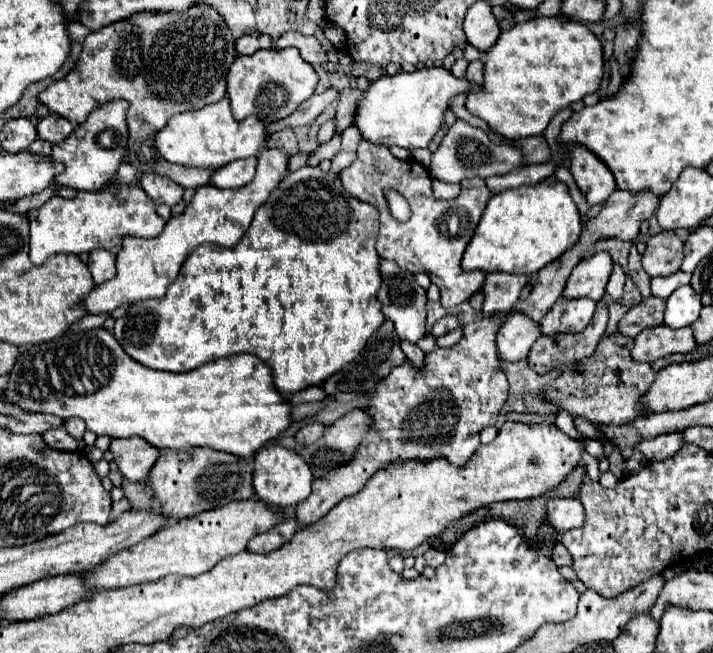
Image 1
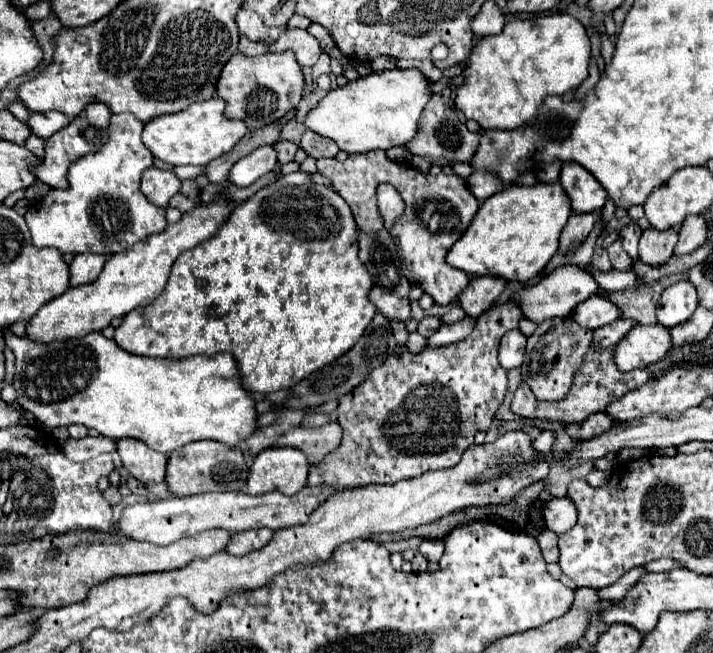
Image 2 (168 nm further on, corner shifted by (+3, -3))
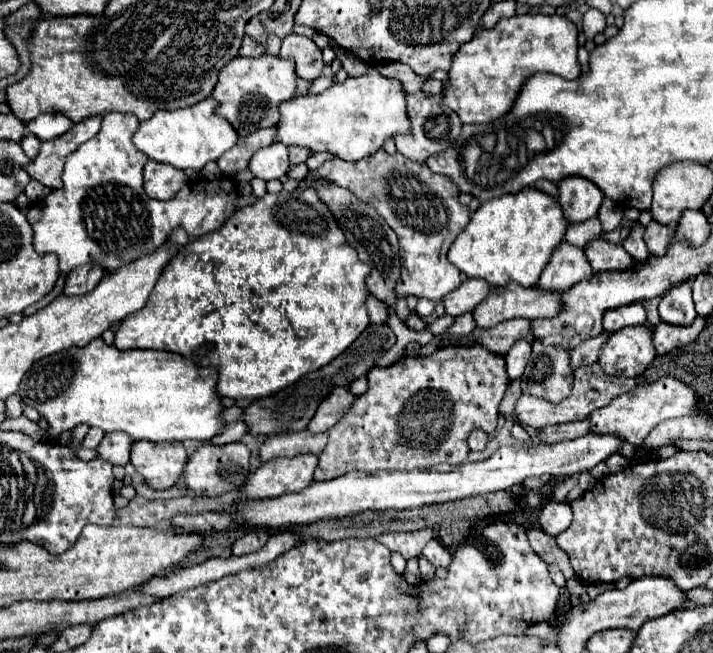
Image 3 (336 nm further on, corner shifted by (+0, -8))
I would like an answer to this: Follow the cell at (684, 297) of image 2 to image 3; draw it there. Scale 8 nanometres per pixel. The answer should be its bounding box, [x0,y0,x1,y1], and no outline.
[658,282,696,326]

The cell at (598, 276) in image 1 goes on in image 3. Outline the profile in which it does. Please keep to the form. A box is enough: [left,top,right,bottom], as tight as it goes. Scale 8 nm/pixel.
[474,282,562,328]

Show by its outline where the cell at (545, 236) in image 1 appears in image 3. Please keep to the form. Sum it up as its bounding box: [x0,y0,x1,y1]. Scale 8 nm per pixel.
[448,188,568,288]

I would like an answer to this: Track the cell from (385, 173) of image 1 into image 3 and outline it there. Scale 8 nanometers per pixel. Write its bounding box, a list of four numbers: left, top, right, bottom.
[306,150,470,302]

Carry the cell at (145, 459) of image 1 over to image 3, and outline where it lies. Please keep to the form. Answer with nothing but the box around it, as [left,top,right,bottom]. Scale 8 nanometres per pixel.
[130,440,186,490]

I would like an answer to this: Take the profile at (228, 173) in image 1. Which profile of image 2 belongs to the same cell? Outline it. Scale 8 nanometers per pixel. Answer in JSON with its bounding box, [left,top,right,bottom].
[229,145,277,187]

